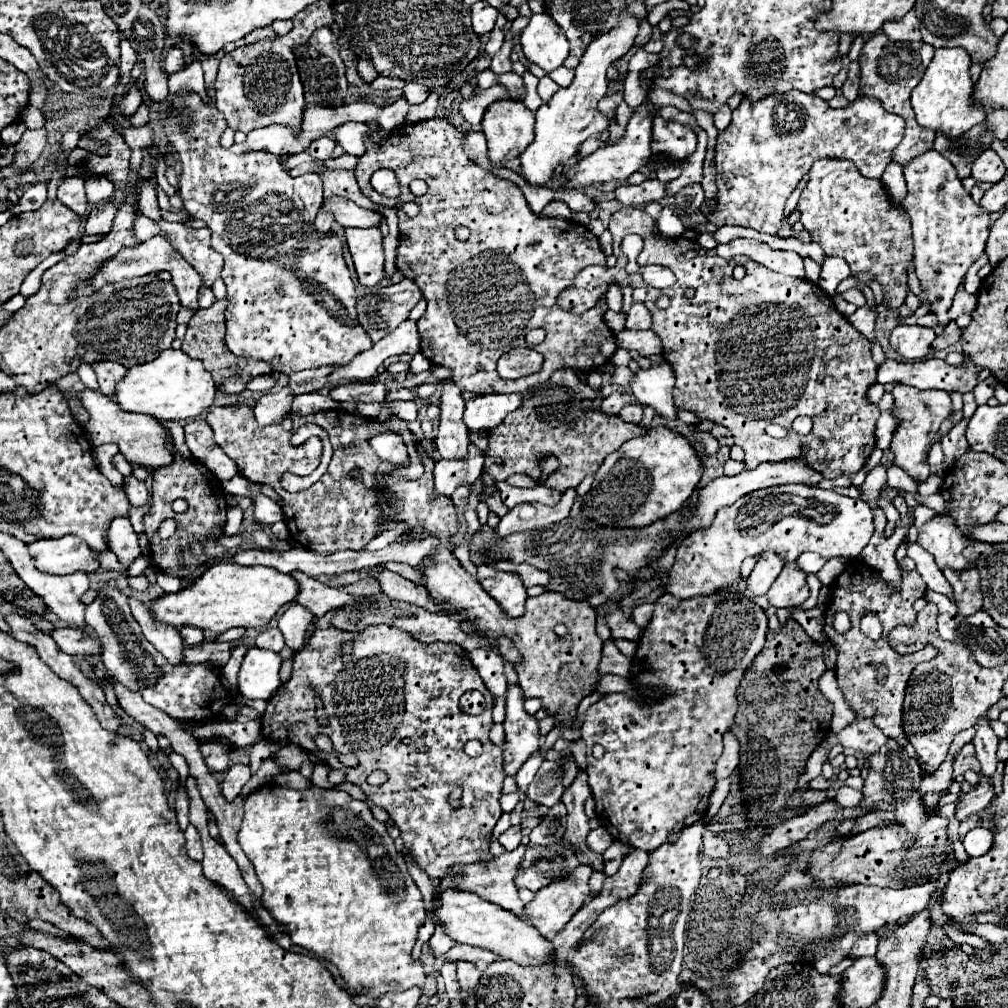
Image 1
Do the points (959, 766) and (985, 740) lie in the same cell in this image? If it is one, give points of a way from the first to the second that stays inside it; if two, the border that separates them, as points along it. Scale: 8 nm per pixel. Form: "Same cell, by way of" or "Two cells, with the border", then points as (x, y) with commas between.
Two cells, with the border (971, 745), (975, 747), (976, 757), (981, 765), (981, 771), (979, 773)

